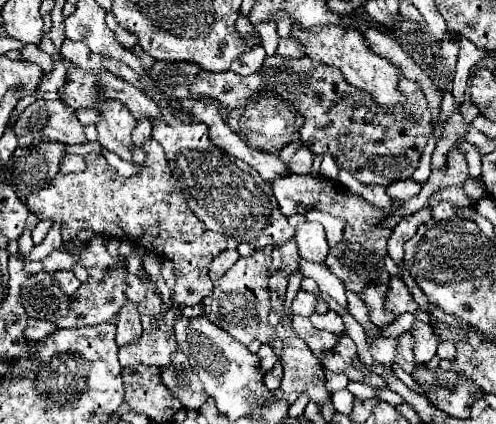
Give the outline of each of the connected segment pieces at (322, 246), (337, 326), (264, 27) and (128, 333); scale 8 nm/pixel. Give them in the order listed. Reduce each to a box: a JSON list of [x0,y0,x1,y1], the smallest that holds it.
[[295,222,329,262],[309,310,345,334],[255,24,277,56],[117,302,141,346]]

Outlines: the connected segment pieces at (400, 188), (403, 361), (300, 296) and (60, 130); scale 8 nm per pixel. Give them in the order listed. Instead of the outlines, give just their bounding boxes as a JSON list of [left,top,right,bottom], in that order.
[[387,180,419,200],[395,334,417,374],[291,290,317,316],[13,100,85,144]]

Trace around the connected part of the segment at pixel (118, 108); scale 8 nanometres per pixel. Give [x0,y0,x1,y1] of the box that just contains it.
[97,100,137,162]

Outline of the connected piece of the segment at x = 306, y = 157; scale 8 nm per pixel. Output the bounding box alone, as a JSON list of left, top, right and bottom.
[289,146,313,174]

